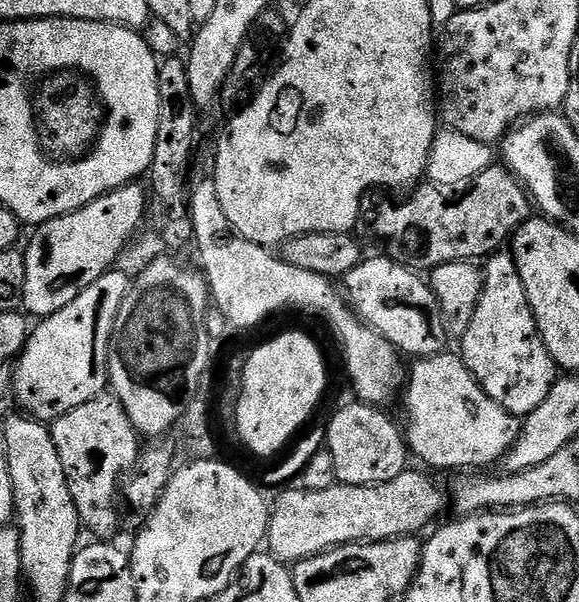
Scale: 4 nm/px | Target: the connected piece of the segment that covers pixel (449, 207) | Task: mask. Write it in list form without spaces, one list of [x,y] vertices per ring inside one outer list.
[[[494,162],[487,170],[483,170],[483,174],[476,176],[468,187],[456,194],[450,194],[436,184],[428,182],[422,184],[422,188],[414,187],[412,189],[414,192],[402,204],[396,204],[389,196],[380,196],[382,193],[377,190],[366,192],[365,197],[361,200],[360,231],[363,230],[367,235],[389,244],[388,255],[410,269],[432,270],[447,262],[459,262],[460,260],[477,262],[482,258],[500,253],[504,249],[501,247],[504,244],[506,247],[510,243],[517,227],[531,216],[529,193],[501,162]]]

